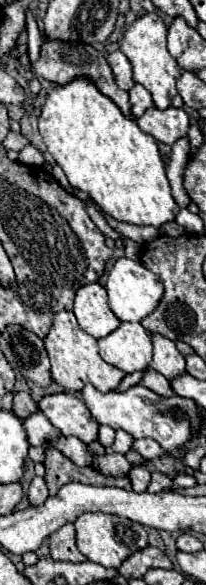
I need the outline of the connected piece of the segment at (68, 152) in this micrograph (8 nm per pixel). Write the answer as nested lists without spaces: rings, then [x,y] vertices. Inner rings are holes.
[[[78,77],[62,87],[52,89],[42,107],[42,115],[38,117],[38,129],[48,151],[64,169],[70,185],[88,193],[90,199],[94,199],[94,203],[104,213],[112,215],[116,221],[160,227],[162,223],[174,221],[174,217],[178,215],[180,207],[172,197],[170,183],[166,177],[166,165],[160,157],[156,141],[150,135],[142,133],[136,121],[124,117],[118,105],[110,97],[102,95],[98,87],[94,87],[94,83],[90,83],[88,79]]]

